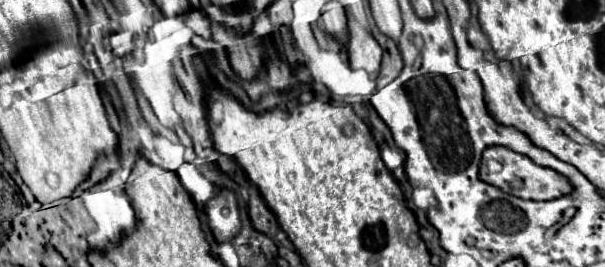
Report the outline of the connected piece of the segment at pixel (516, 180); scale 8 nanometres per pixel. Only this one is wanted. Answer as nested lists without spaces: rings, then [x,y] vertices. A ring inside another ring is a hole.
[[[491,146],[483,150],[481,164],[479,164],[479,178],[511,196],[523,198],[523,200],[553,200],[559,196],[565,196],[571,192],[571,184],[565,176],[557,174],[551,168],[541,168],[533,164],[527,156],[517,154],[503,146]]]

